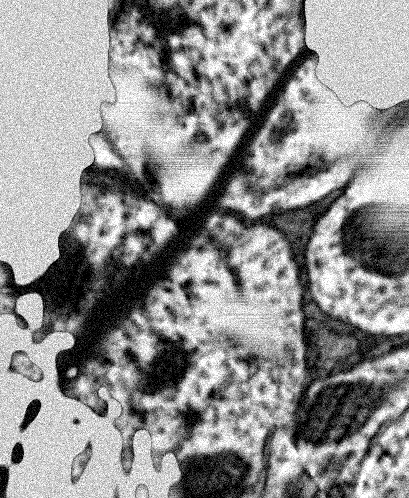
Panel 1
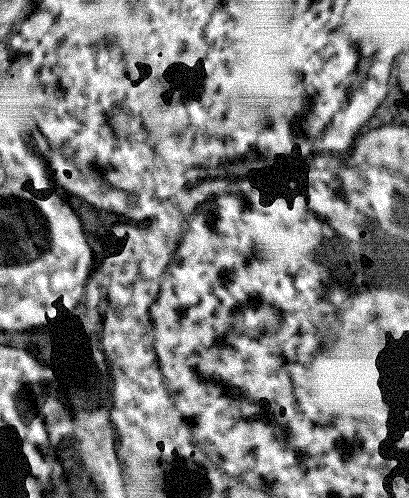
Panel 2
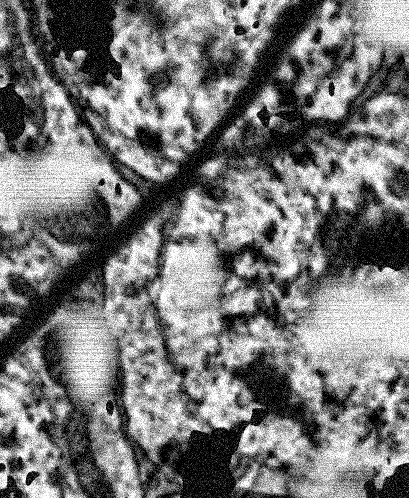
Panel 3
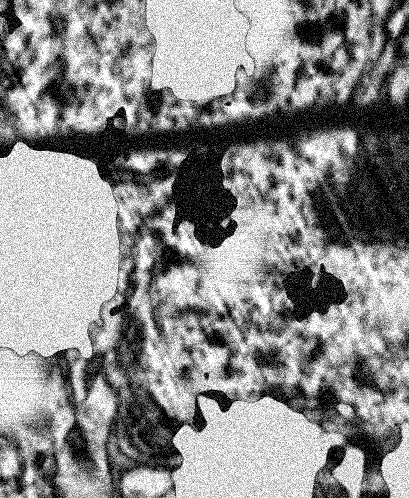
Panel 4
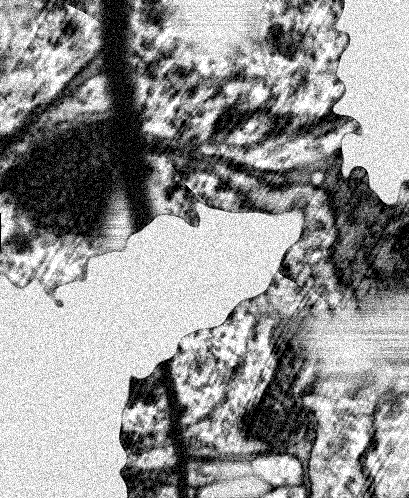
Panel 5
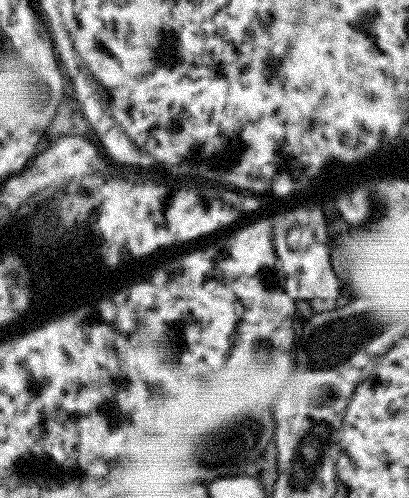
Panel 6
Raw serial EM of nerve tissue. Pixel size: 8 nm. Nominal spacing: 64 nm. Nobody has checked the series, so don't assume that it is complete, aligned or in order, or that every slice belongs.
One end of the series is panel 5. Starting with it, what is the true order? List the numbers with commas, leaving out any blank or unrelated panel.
5, 4, 6, 1, 2, 3

